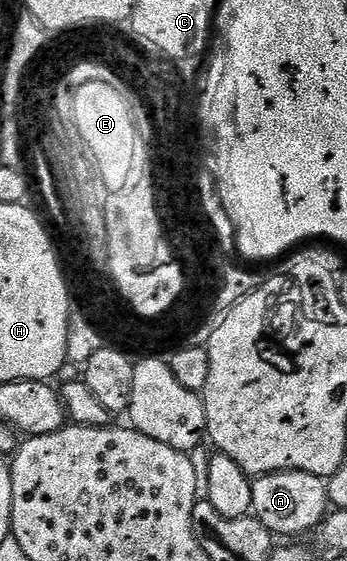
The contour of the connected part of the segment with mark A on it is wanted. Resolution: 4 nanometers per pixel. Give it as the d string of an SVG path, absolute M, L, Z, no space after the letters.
M303 471L274 472L252 483L253 516L274 535L300 535L317 530L330 511L327 482Z

